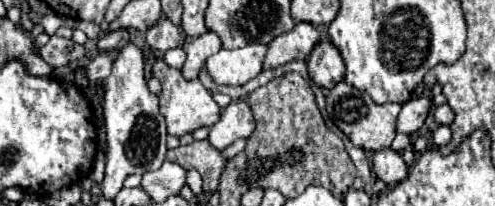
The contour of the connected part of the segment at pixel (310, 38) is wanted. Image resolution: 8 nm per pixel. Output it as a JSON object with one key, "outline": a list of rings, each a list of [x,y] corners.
{"outline":[[[299,22],[293,30],[277,36],[267,50],[263,68],[277,68],[291,60],[307,60],[313,46],[319,42],[319,30],[309,22]]]}

